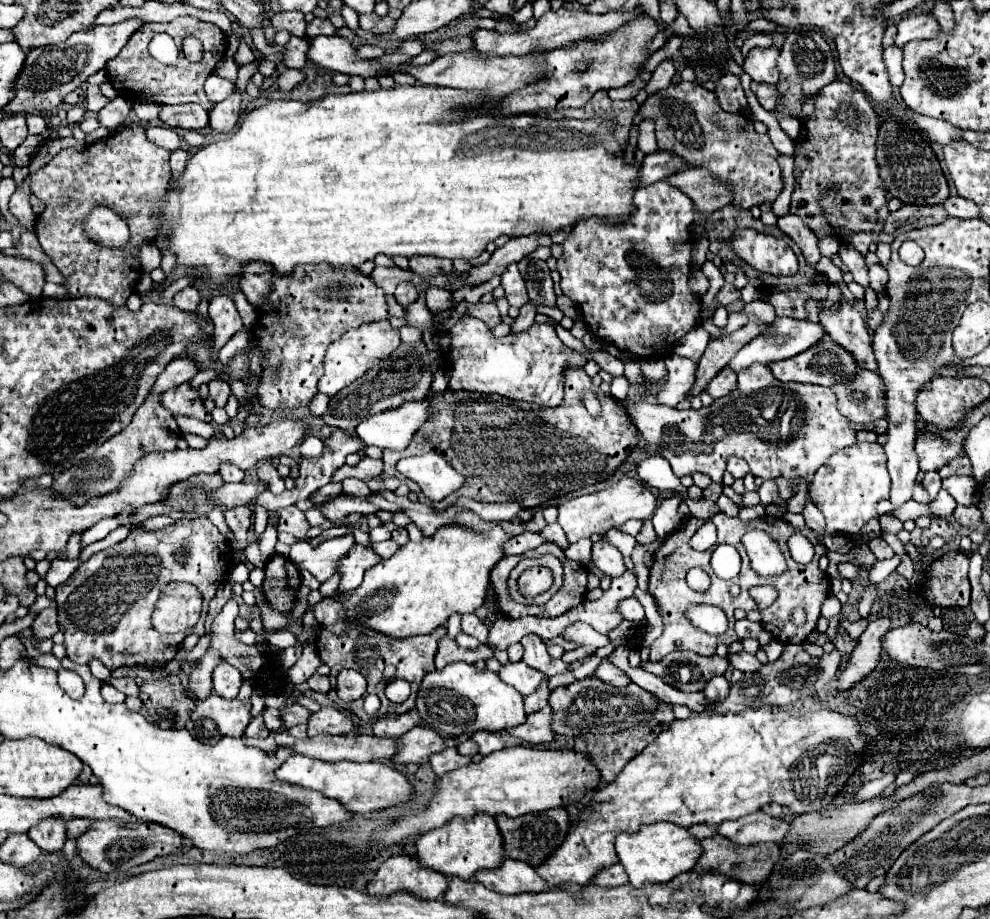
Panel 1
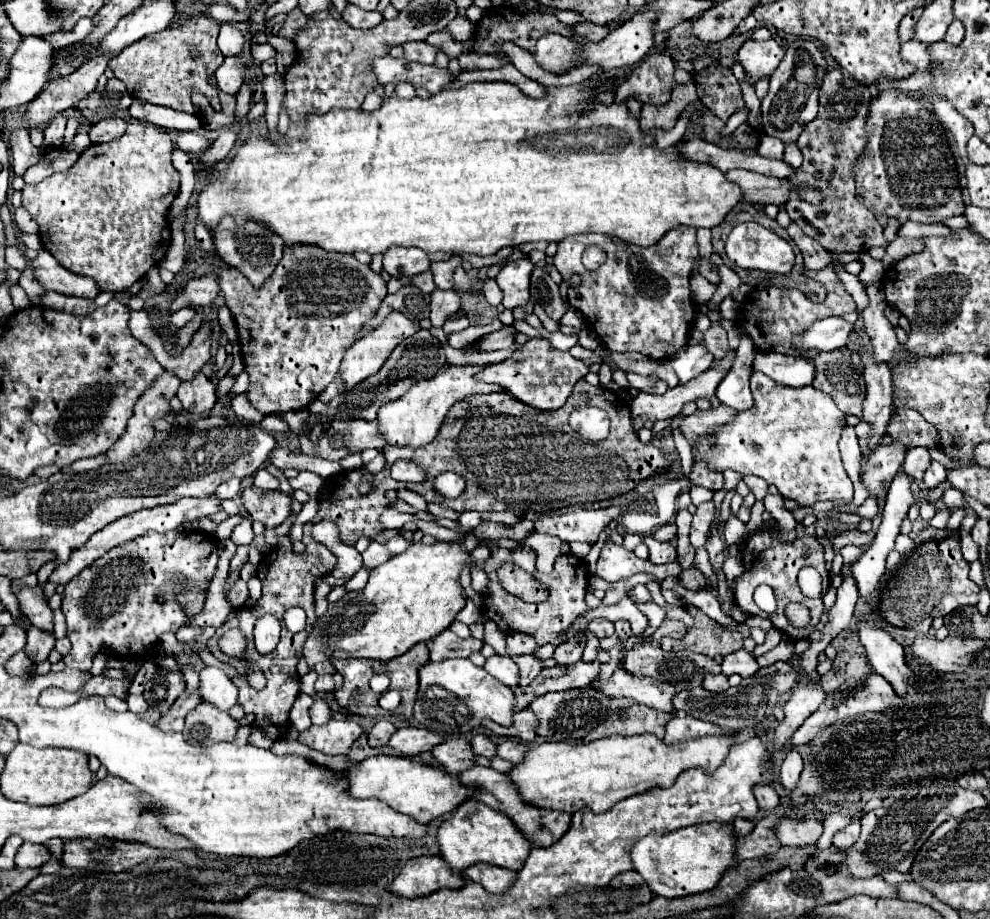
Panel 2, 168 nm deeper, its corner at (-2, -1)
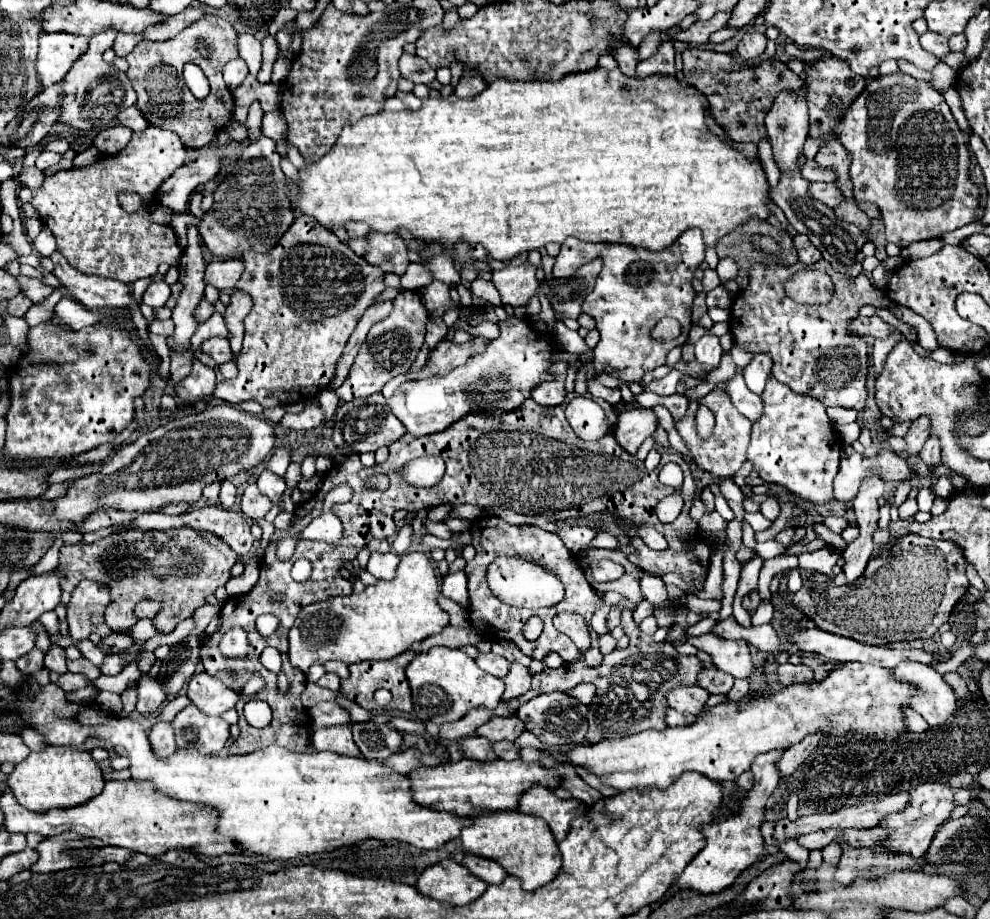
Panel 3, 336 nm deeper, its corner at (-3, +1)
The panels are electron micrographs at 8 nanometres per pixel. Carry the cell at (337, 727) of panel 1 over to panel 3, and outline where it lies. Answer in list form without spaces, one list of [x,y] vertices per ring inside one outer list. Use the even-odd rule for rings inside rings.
[[[333,725],[333,727],[323,727],[315,729],[311,735],[311,745],[317,751],[335,751],[339,755],[361,755],[349,725]]]

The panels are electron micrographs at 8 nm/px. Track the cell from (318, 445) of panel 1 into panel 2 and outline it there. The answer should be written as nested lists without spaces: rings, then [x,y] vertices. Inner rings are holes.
[[[304,409],[304,411],[288,411],[288,413],[278,413],[278,415],[288,423],[288,426],[292,427],[292,431],[300,433],[300,429],[302,429],[302,425],[310,413]]]

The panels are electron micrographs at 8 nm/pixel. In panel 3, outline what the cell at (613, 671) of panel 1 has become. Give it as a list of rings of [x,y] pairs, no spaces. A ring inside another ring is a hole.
[[[679,685],[671,691],[667,691],[665,699],[667,699],[667,705],[671,709],[697,715],[701,711],[701,707],[705,705],[705,701],[709,699],[709,693],[705,689],[701,689],[699,685],[693,685],[693,687]]]

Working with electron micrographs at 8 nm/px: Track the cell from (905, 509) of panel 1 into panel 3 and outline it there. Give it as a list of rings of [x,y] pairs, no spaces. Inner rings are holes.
[[[771,375],[765,385],[765,409],[753,423],[747,461],[765,483],[777,483],[811,505],[843,503],[833,495],[833,479],[839,471],[841,441],[825,413],[825,405],[811,397],[791,391]]]

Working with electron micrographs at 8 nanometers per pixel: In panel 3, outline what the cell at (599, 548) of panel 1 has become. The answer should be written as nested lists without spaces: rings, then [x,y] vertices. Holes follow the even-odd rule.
[[[607,559],[591,565],[591,571],[593,571],[593,577],[597,581],[615,581],[615,579],[619,579],[625,573],[621,565],[617,565],[613,561],[607,561]]]

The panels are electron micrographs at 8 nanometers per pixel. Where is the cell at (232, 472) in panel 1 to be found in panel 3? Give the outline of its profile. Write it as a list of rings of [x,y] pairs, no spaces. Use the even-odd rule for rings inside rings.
[[[223,481],[221,483],[221,493],[219,493],[219,501],[223,505],[223,509],[229,509],[237,499],[237,489],[231,481]]]

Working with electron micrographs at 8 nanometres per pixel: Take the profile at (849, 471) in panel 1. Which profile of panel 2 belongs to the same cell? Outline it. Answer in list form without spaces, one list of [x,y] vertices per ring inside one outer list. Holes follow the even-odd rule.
[[[892,443],[892,445],[880,445],[868,459],[868,471],[862,477],[864,487],[870,495],[876,495],[878,499],[884,497],[884,483],[890,483],[898,469],[902,467],[902,461],[906,457],[906,445]]]

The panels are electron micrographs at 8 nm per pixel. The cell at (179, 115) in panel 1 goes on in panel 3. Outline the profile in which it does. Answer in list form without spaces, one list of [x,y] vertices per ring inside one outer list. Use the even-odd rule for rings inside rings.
[[[135,105],[123,109],[123,111],[117,115],[117,119],[119,119],[119,123],[123,123],[125,127],[129,127],[131,131],[143,131],[143,129],[151,127],[149,121],[143,119],[143,113],[139,113],[139,109],[137,109]]]

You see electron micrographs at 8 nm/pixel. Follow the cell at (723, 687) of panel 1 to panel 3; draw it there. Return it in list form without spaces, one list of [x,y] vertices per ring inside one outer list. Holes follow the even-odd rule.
[[[715,667],[713,669],[703,669],[699,673],[697,685],[707,689],[711,695],[727,695],[733,687],[733,677],[715,669]]]

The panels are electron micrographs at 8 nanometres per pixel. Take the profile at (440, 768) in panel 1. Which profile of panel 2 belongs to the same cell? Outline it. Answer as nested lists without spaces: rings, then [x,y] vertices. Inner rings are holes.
[[[472,767],[470,771],[464,771],[460,773],[460,779],[462,783],[476,783],[476,793],[474,793],[474,799],[506,813],[514,823],[516,827],[526,835],[526,839],[532,843],[532,845],[552,845],[554,841],[558,841],[570,827],[570,821],[572,821],[572,815],[570,813],[564,813],[564,811],[548,811],[548,809],[540,809],[540,807],[534,807],[530,803],[526,803],[520,793],[516,791],[516,785],[504,775],[504,773],[498,773],[490,767]]]

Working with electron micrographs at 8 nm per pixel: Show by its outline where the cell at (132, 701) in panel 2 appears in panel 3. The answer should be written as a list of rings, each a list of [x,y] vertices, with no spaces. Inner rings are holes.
[[[145,675],[137,681],[137,689],[139,689],[137,711],[141,715],[147,715],[147,713],[157,711],[161,707],[161,703],[167,699],[167,695],[161,689],[161,683],[155,681],[155,679],[149,679]]]

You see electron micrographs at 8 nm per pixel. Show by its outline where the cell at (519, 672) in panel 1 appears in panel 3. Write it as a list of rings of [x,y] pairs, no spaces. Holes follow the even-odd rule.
[[[481,653],[481,655],[475,659],[475,663],[477,663],[483,671],[487,671],[487,673],[499,677],[499,679],[503,679],[503,677],[509,673],[509,667],[511,667],[511,663],[509,663],[505,657],[495,655],[495,653]]]

